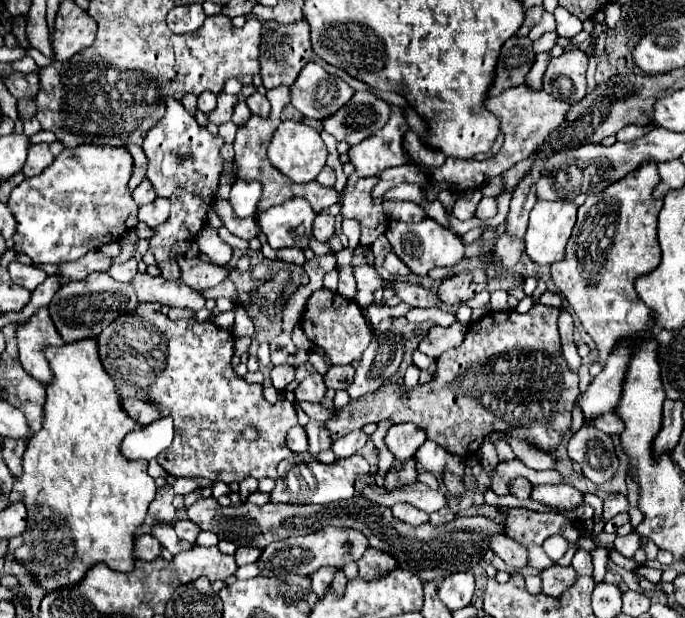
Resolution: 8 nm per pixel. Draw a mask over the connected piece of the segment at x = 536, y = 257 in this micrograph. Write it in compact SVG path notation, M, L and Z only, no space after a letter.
M536 201L526 231L526 253L534 263L552 265L564 259L564 247L576 223L576 205L568 201Z

